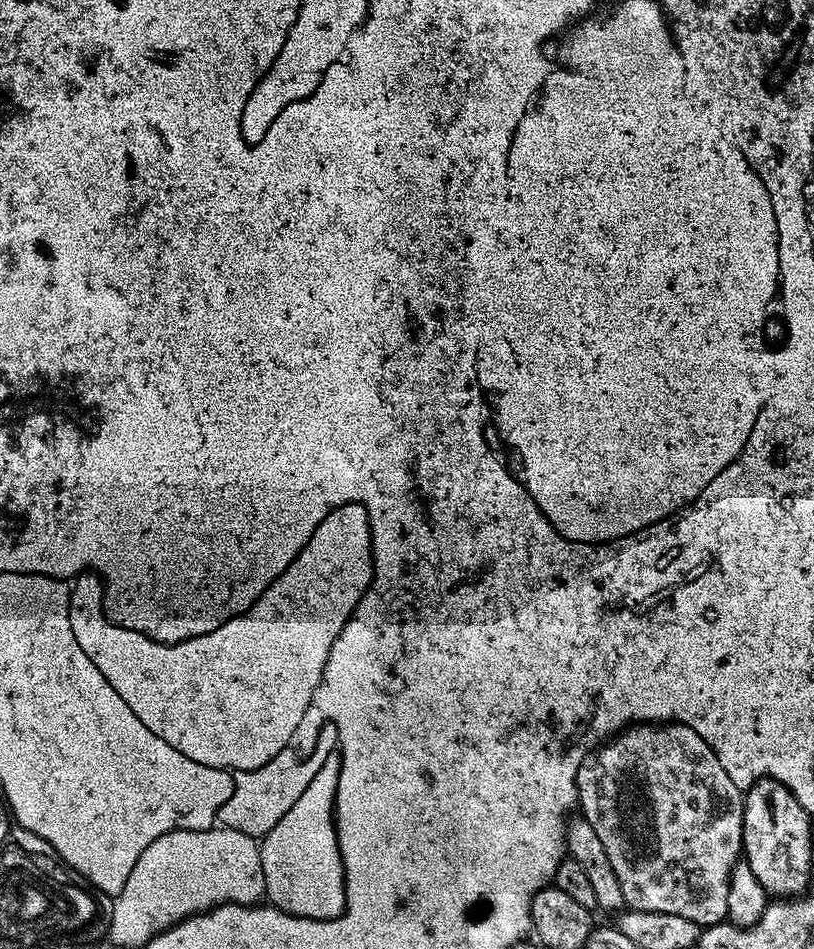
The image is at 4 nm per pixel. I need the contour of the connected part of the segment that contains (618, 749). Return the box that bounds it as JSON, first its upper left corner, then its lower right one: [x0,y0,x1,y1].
[576,722,744,926]

